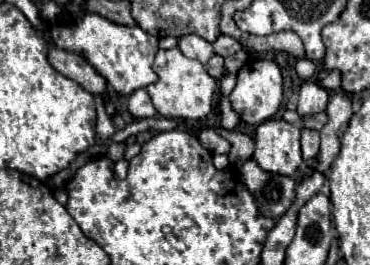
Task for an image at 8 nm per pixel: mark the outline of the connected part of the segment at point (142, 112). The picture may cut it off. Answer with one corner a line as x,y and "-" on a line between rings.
137,89
135,93
131,93
131,97
129,97
129,111
137,119
155,117
155,107
153,107
153,103
149,99
149,93
145,89

